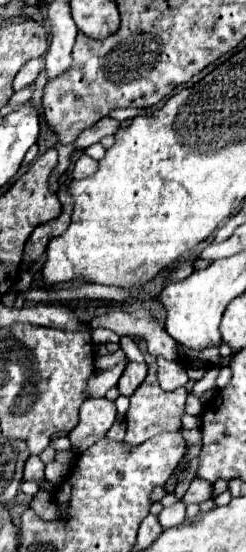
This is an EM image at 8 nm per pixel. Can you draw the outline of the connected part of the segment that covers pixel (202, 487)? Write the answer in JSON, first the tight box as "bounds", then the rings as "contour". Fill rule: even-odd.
{"bounds":[182,478,212,504],"contour":[[[194,478],[190,488],[186,490],[182,502],[184,504],[190,504],[190,502],[200,504],[200,502],[204,502],[208,498],[212,498],[212,484],[206,484],[206,480],[202,480],[202,478]]]}

